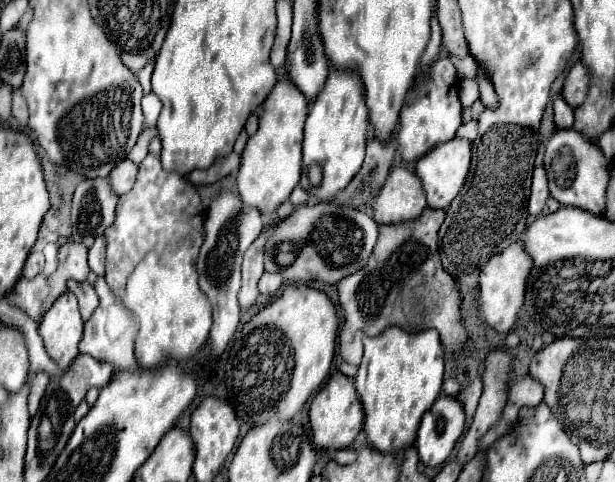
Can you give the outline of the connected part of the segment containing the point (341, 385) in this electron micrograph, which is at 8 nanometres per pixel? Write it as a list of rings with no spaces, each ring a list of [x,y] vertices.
[[[334,373],[310,403],[312,441],[322,449],[348,449],[364,423],[362,401],[354,389],[354,381],[342,373]]]

